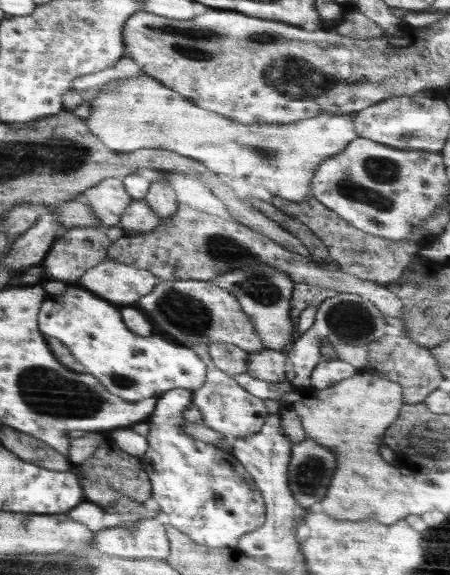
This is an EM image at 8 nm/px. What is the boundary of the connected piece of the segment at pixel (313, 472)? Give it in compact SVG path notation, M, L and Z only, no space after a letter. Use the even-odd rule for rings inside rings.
M304 438L292 445L288 465L288 489L296 505L304 513L317 510L336 470L336 455L313 439Z

